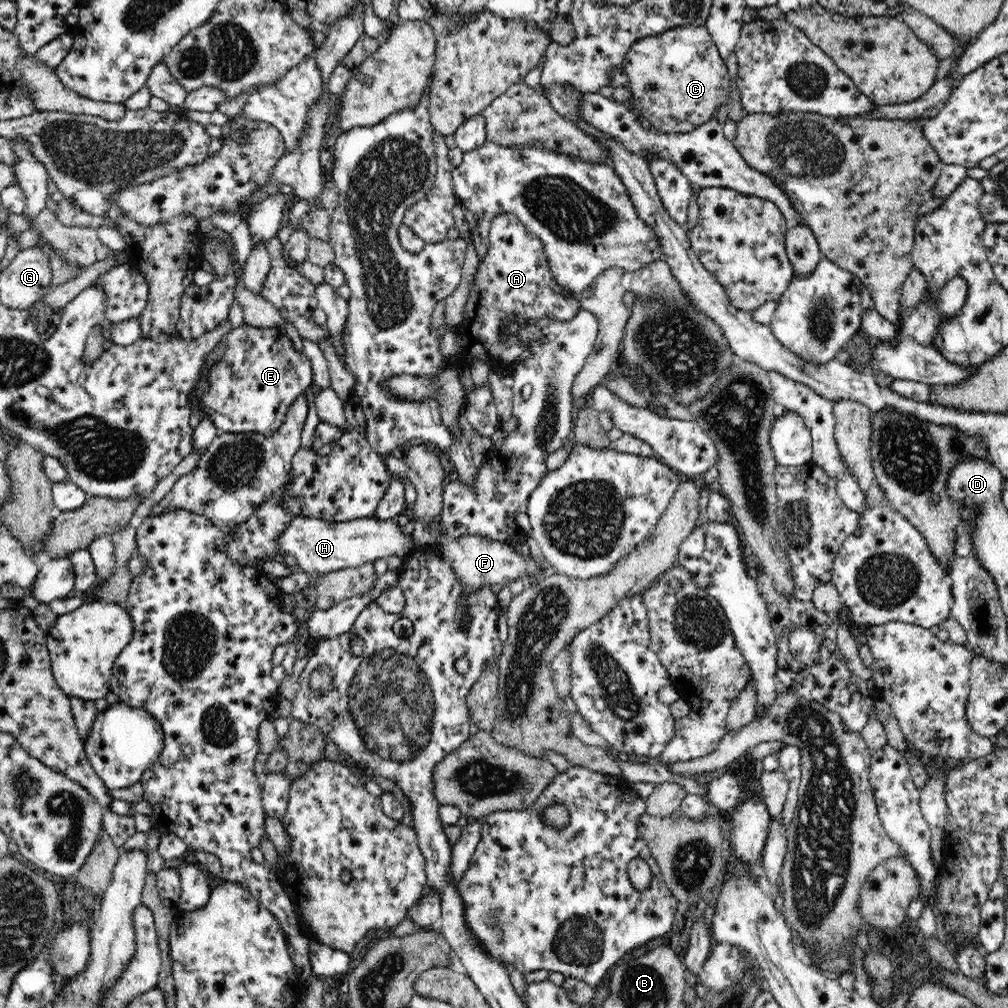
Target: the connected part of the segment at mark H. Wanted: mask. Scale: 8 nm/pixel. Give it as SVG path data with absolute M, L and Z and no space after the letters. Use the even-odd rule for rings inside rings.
M308 516L292 517L286 528L276 538L278 551L284 556L292 556L310 578L316 580L324 574L341 568L374 563L397 554L403 559L412 548L411 536L405 536L394 521L378 521L371 518L352 520L351 522L327 522L320 518Z

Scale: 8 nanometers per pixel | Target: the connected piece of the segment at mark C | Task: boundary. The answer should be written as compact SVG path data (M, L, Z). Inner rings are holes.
M676 26L658 36L638 38L625 54L621 65L631 81L631 98L642 111L646 125L662 133L690 133L704 124L714 111L728 107L728 84L724 60L705 26Z

